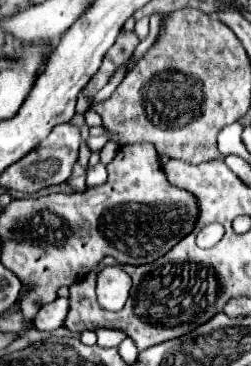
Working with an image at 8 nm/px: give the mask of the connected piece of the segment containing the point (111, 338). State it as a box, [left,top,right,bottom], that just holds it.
[97,328,125,348]

